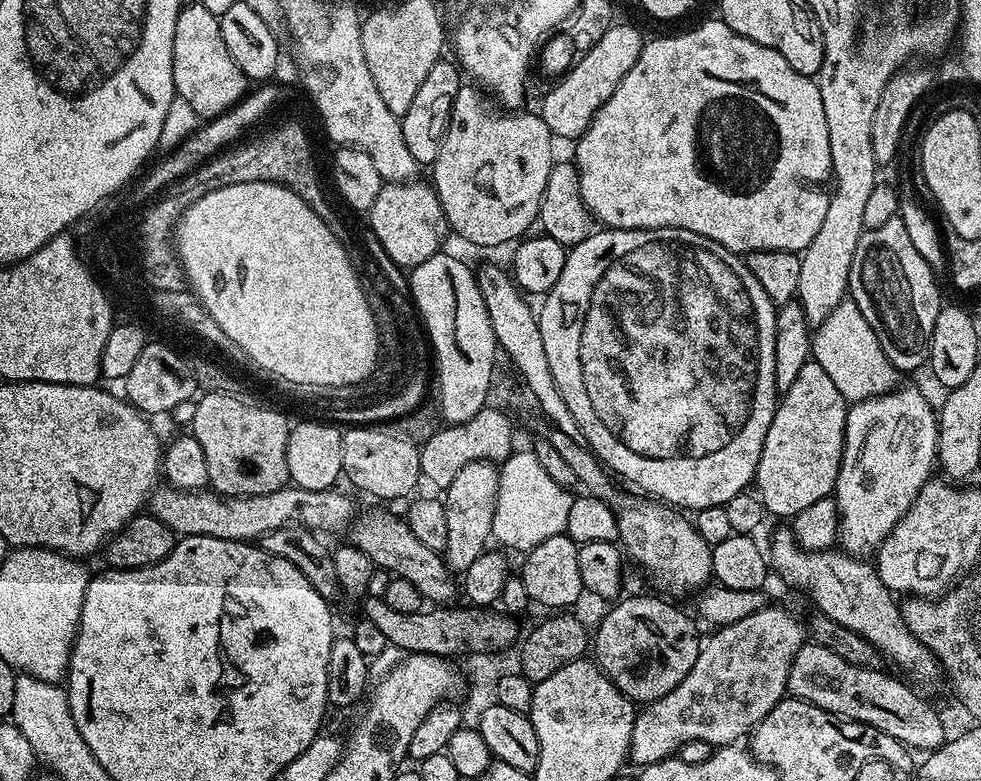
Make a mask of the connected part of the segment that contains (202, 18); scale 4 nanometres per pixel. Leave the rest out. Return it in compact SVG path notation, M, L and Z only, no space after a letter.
M198 2L185 3L176 19L174 30L174 86L177 97L185 99L200 118L221 116L229 108L244 99L250 81L243 70L230 58L226 42L222 42L220 18L210 14L206 6Z

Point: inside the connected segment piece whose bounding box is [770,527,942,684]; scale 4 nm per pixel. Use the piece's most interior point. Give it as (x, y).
(849, 592)

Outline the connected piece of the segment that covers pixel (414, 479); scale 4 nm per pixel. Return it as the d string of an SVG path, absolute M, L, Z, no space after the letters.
M348 426L342 432L342 466L343 475L356 488L361 488L368 496L377 496L380 500L400 500L403 496L411 497L416 483L421 483L420 448L398 438L384 426Z

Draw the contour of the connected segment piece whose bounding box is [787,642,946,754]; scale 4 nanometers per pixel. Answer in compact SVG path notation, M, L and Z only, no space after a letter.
M805 642L792 655L787 691L795 699L804 700L807 704L813 704L822 710L833 712L836 716L874 726L878 730L882 730L882 734L890 734L890 738L902 742L904 747L909 750L915 750L917 753L920 751L920 754L935 752L946 739L944 724L940 721L939 714L910 688L912 686L909 683L903 679L895 680L894 677L877 670L878 668L874 666L863 668L854 662L846 662L846 658L834 654L834 650L827 644Z

